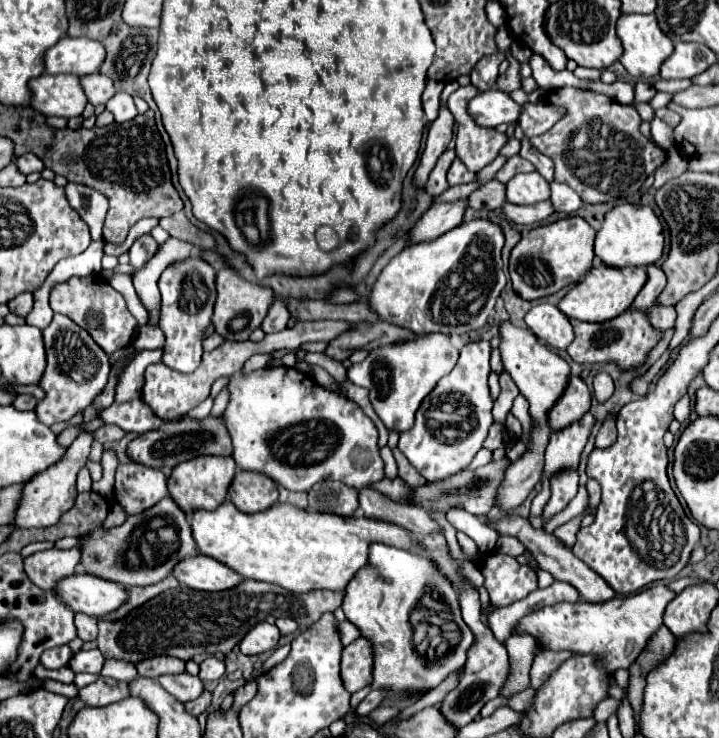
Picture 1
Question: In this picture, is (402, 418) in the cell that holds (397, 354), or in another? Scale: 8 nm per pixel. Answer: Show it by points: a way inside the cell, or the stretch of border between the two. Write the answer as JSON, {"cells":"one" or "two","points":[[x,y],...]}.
{"cells":"one","points":[[402,387]]}

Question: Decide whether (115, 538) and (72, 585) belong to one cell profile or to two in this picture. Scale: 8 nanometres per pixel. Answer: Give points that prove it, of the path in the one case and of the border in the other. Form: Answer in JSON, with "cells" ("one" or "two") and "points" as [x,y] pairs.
{"cells":"two","points":[[79,570],[100,576],[105,578],[105,580],[111,580],[111,582],[117,582],[117,584],[122,584],[123,588],[128,589]]}

